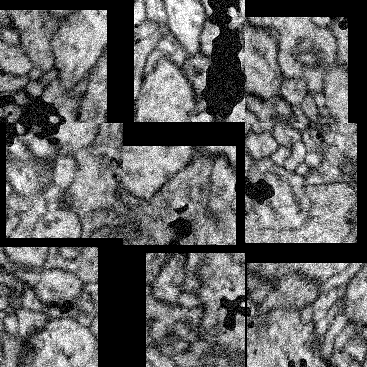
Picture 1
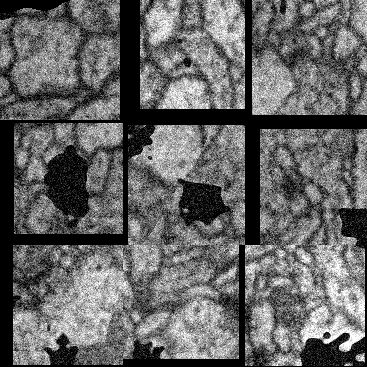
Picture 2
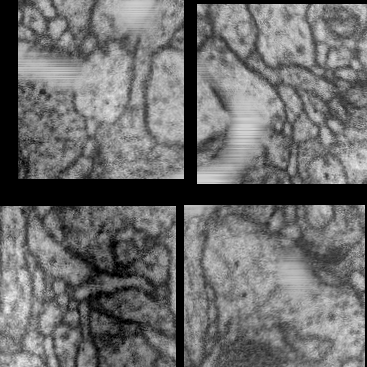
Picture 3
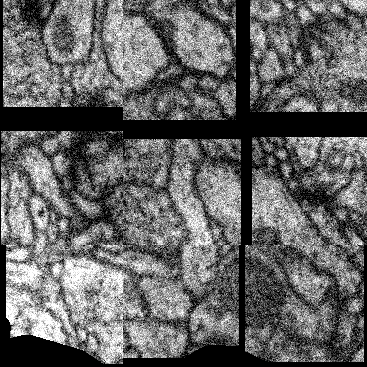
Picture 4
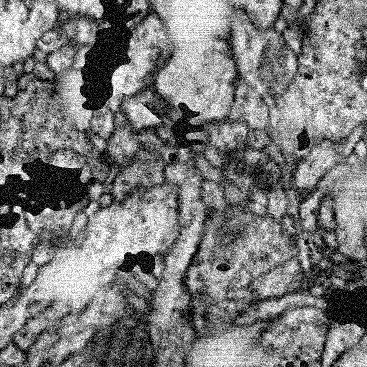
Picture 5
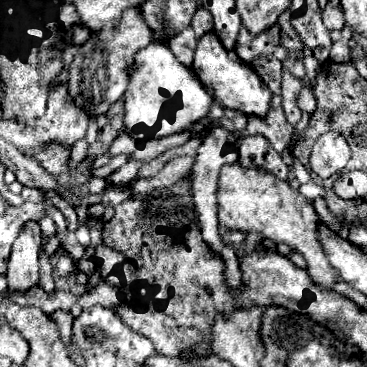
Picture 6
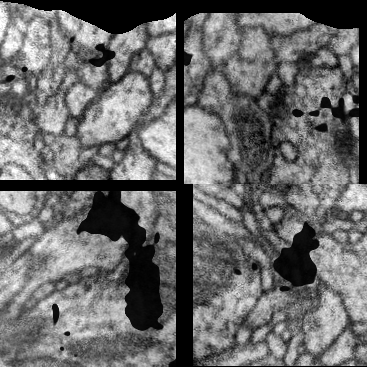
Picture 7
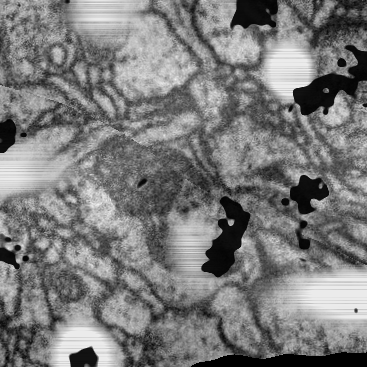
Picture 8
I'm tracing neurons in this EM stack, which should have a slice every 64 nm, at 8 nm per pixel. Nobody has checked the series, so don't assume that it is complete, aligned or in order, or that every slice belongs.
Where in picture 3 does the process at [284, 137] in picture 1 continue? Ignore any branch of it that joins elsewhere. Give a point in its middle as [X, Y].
[316, 110]

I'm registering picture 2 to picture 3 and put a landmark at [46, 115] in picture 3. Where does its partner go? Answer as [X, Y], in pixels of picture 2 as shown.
[316, 104]

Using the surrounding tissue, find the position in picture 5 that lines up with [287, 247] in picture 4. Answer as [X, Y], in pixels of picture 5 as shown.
[84, 312]

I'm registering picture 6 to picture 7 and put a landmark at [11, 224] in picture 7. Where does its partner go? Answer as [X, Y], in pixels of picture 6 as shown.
[334, 185]

